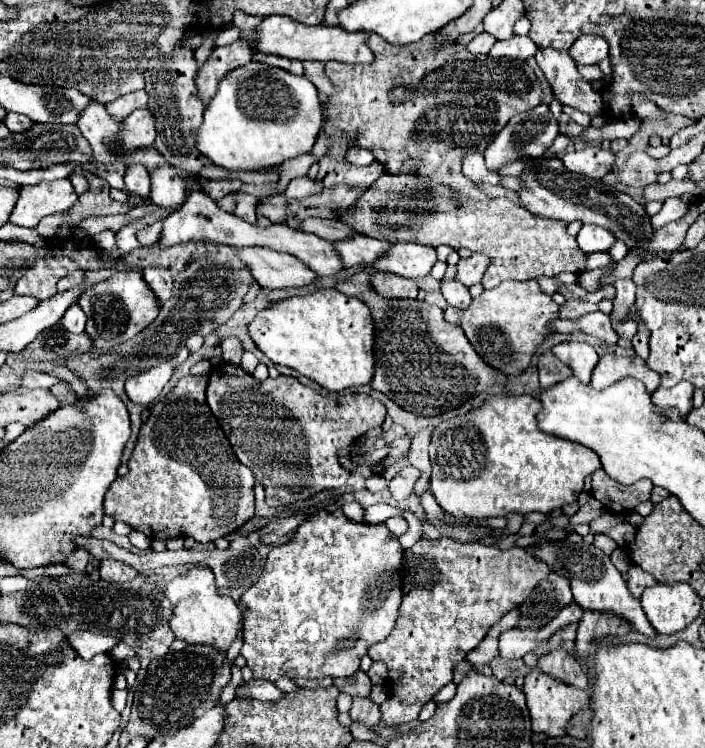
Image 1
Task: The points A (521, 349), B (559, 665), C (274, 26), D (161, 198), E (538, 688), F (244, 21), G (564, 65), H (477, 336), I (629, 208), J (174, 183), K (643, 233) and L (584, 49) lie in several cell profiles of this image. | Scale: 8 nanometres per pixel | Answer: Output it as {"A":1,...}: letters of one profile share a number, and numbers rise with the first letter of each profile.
{"A":1,"B":2,"C":3,"D":4,"E":5,"F":6,"G":7,"H":1,"I":8,"J":4,"K":8,"L":9}

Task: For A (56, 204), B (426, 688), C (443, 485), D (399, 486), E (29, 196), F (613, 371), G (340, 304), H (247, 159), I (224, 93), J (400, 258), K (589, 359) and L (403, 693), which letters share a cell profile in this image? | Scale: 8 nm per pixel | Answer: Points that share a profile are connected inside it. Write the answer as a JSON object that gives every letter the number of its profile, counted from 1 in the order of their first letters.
{"A":1,"B":2,"C":3,"D":4,"E":1,"F":5,"G":6,"H":7,"I":7,"J":8,"K":9,"L":2}

